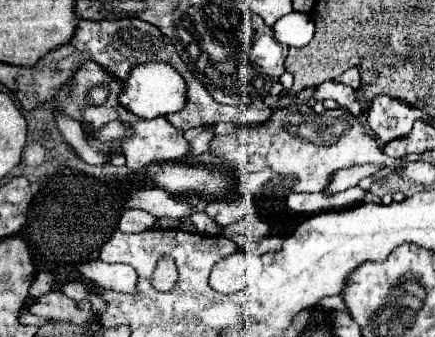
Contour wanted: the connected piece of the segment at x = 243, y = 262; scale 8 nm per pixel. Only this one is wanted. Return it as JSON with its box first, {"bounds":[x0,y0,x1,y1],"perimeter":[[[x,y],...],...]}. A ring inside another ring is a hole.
{"bounds":[209,251,261,293],"perimeter":[[[237,251],[213,267],[209,283],[219,293],[235,293],[257,279],[259,273],[261,257],[249,251]]]}

